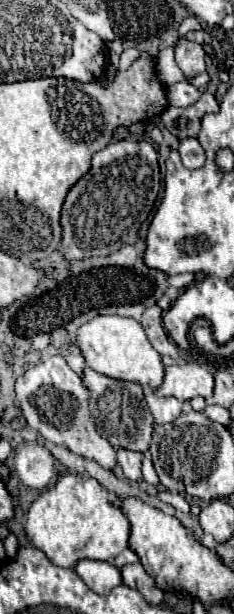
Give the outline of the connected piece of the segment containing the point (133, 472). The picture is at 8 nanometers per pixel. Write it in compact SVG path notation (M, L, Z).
M125 448L117 450L117 460L119 460L119 466L121 466L127 480L131 480L131 482L143 480L143 476L141 476L141 458L143 458L141 452L125 450Z

